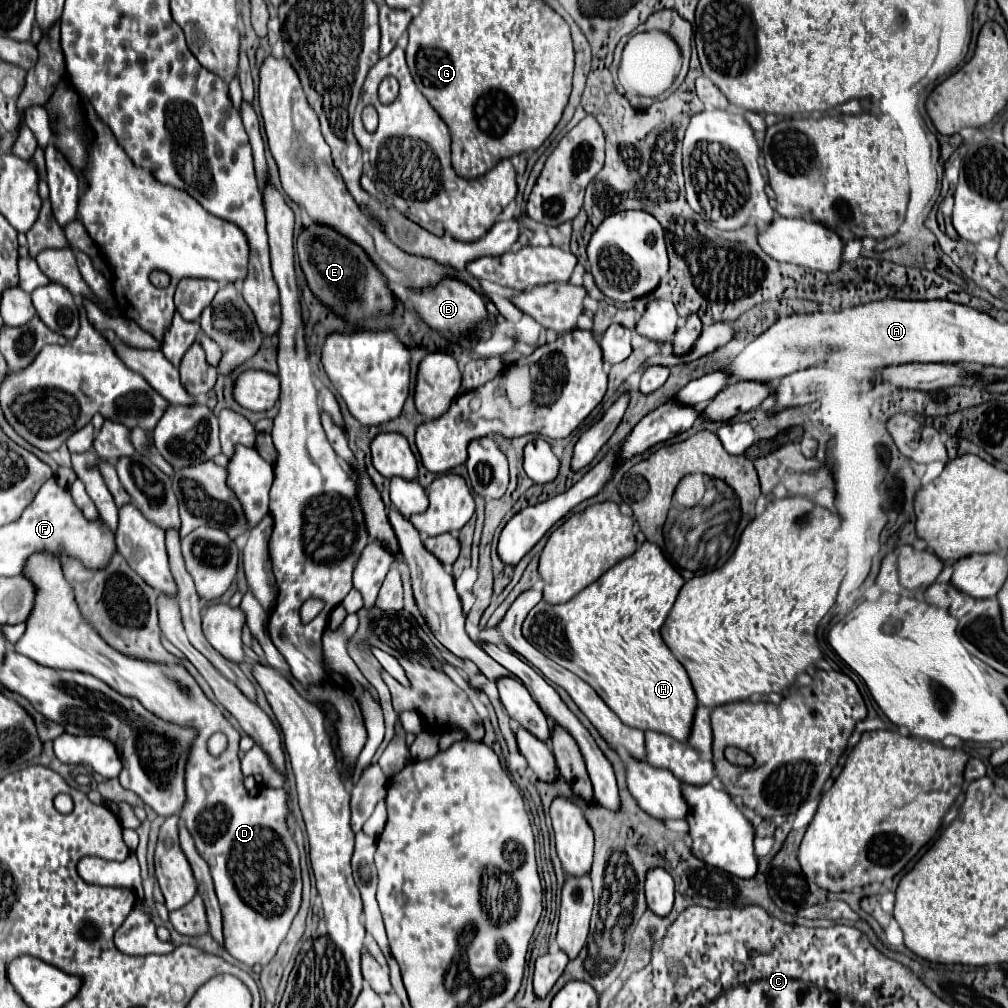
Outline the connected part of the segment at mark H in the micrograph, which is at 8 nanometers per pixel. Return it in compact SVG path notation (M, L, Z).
M644 541L630 557L618 561L614 567L610 567L610 571L606 571L598 581L588 585L568 603L548 605L546 601L540 601L528 613L522 635L540 653L584 679L626 725L642 731L650 729L666 733L678 741L686 741L696 709L696 695L684 667L674 659L660 637L660 627L682 585L682 575L660 547Z

